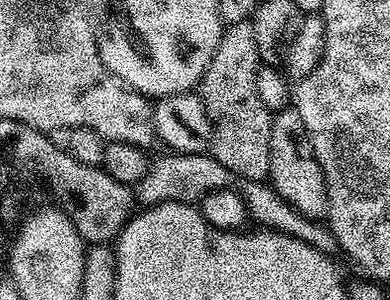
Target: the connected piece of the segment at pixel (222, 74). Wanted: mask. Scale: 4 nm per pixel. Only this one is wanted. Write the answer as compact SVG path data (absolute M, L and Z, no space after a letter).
M250 20L227 24L202 76L200 96L212 123L212 135L208 139L210 156L238 177L265 182L270 175L272 114L260 103L260 95L256 95L259 64L256 31L252 31Z

